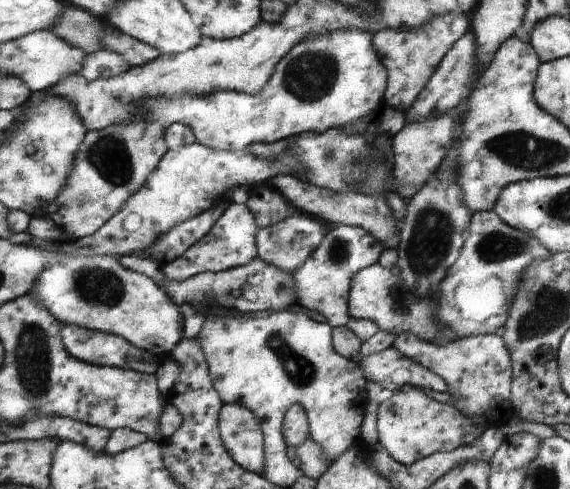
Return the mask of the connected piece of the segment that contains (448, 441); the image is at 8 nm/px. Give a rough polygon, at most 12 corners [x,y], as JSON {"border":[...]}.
{"border":[[402,388],[378,407],[378,446],[404,466],[473,445],[455,404]]}

